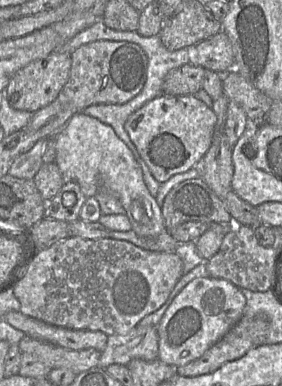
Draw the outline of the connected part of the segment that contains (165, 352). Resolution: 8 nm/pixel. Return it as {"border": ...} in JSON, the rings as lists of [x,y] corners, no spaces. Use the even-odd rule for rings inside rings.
{"border":[[[194,278],[176,295],[157,326],[158,359],[173,367],[198,359],[245,315],[245,307],[244,294],[230,281]]]}

